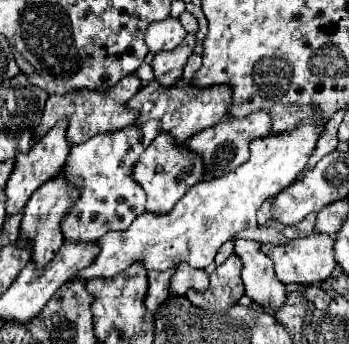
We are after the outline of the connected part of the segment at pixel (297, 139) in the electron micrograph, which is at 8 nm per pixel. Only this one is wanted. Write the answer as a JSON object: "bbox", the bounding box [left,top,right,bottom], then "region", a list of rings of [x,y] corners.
{"bbox":[77,108,327,280],"region":[[[315,108],[311,122],[303,122],[291,130],[253,140],[251,156],[245,164],[229,174],[195,184],[171,212],[163,216],[145,212],[137,220],[133,220],[133,224],[125,232],[107,232],[105,236],[101,236],[101,240],[97,240],[97,244],[101,242],[99,256],[77,276],[81,280],[95,276],[111,278],[137,260],[143,260],[147,270],[159,272],[181,262],[187,262],[193,268],[207,268],[223,242],[245,228],[257,228],[255,214],[265,200],[273,198],[305,172],[307,160],[315,152],[317,142],[325,132],[325,124],[327,120],[323,118],[321,108]]]}

